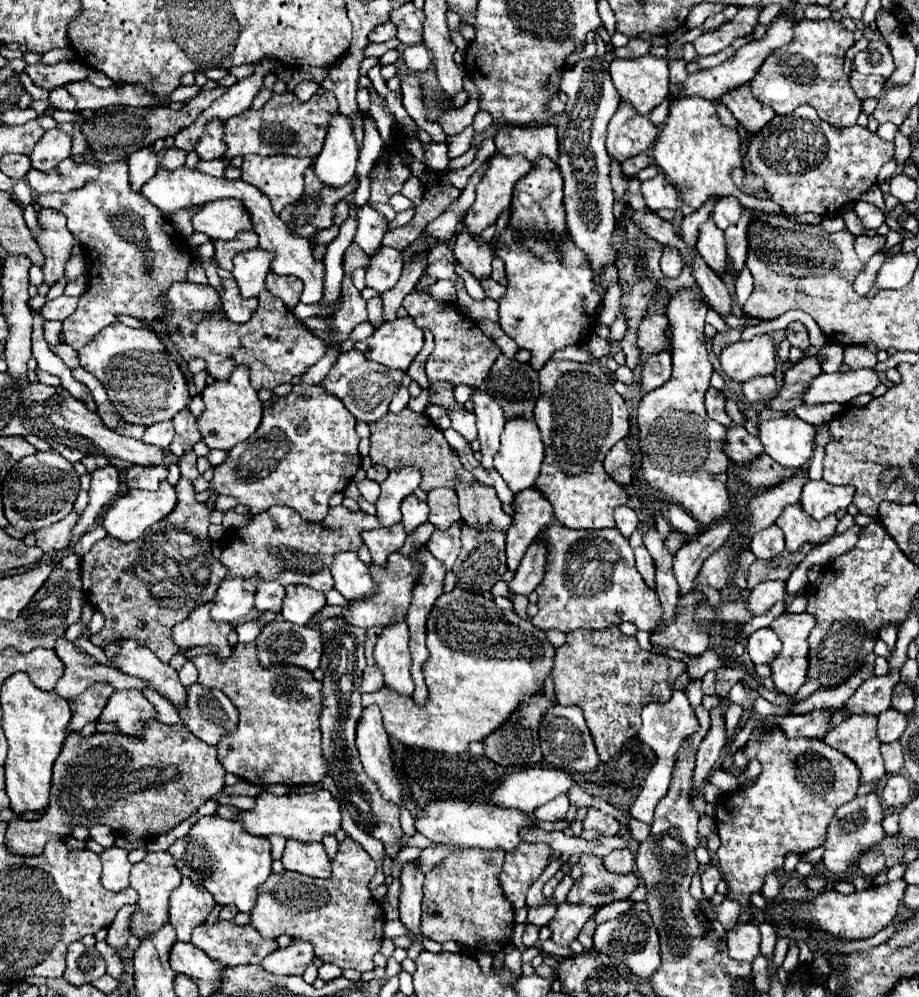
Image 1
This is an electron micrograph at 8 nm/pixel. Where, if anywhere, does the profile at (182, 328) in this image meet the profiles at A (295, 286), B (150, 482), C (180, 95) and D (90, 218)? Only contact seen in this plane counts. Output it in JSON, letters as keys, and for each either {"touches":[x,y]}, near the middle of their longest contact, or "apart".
{"A":{"touches":[278,298]},"B":"apart","C":"apart","D":{"touches":[164,293]}}

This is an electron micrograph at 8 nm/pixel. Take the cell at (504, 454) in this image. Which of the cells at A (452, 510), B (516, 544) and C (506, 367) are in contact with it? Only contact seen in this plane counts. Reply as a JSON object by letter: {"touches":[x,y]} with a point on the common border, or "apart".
{"A":"apart","B":{"touches":[523,490]},"C":{"touches":[521,414]}}

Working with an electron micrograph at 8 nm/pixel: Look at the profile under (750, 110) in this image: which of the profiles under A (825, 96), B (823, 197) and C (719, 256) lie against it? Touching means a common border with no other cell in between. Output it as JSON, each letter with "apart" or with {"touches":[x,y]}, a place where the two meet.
{"A":{"touches":[759,100]},"B":{"touches":[766,123]},"C":"apart"}

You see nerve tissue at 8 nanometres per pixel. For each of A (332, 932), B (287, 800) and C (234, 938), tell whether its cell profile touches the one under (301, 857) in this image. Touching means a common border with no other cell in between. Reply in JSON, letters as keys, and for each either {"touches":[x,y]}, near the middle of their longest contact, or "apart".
{"A":{"touches":[312,876]},"B":{"touches":[303,840]},"C":"apart"}

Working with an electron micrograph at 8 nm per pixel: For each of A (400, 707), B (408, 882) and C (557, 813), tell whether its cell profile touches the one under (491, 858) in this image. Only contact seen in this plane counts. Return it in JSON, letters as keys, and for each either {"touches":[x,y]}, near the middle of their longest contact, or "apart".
{"A":"apart","B":{"touches":[421,904]},"C":"apart"}

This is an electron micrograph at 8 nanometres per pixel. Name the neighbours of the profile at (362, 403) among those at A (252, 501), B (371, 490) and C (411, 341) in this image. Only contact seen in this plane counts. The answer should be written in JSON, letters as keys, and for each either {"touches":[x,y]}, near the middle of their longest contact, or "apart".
{"A":{"touches":[339,401]},"B":"apart","C":{"touches":[378,362]}}

